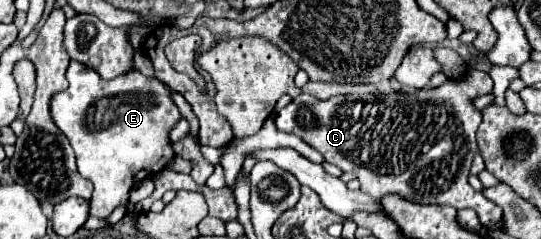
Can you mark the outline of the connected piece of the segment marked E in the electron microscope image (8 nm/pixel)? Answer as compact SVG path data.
M71 61L67 79L69 87L53 97L53 121L69 139L77 157L79 173L95 185L91 215L105 219L115 207L129 201L133 185L163 171L175 157L169 131L183 115L171 99L171 87L137 69L105 81L95 69Z

